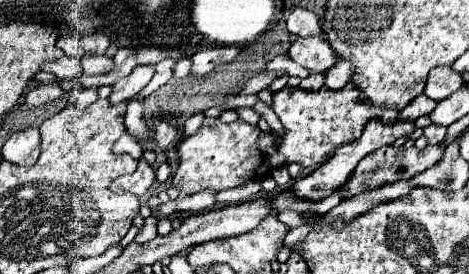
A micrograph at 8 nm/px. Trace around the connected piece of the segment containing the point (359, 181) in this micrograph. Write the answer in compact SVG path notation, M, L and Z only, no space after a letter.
M429 125L425 129L425 137L429 139L431 145L427 145L423 151L419 151L417 147L411 147L411 149L405 149L405 147L403 149L397 149L397 147L381 147L375 153L367 155L357 165L357 169L351 175L351 179L345 185L339 187L339 191L343 193L341 199L355 197L355 193L363 193L367 189L379 189L379 187L387 185L387 183L395 183L395 181L401 181L401 179L411 179L411 177L415 177L415 173L421 173L421 171L429 169L431 165L435 165L443 157L443 145L437 145L437 143L443 143L445 133L447 133L447 127Z

